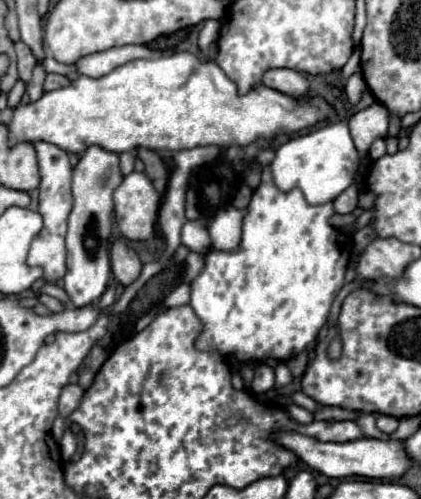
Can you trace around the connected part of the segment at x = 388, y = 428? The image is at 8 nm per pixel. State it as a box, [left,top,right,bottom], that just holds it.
[378,416,398,434]

